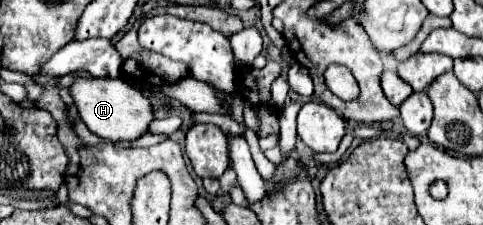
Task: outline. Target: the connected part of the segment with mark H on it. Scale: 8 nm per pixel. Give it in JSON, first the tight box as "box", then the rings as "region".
{"box":[70,78,154,142],"region":[[[122,78],[76,80],[70,86],[70,92],[88,130],[108,142],[134,142],[148,132],[150,122],[154,120],[154,106],[150,98],[146,98],[142,90],[138,90],[130,82],[124,82]]]}

